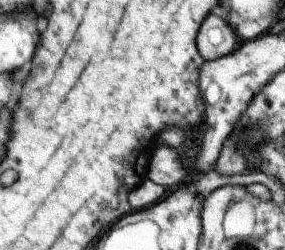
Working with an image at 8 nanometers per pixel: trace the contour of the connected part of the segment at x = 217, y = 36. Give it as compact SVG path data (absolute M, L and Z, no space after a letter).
M206 17L196 33L196 49L206 61L228 55L236 47L236 34L220 17Z

